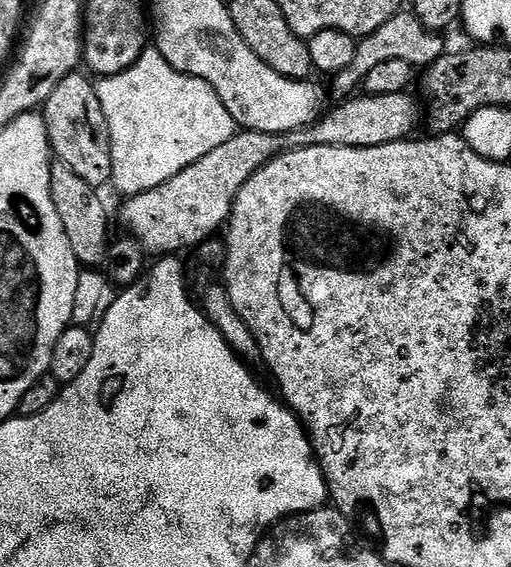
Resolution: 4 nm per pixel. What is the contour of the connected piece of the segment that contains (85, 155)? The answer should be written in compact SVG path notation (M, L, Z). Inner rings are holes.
M75 71L60 79L56 91L48 95L41 115L46 120L53 156L72 167L72 171L76 171L84 183L103 187L109 186L112 181L112 143L108 135L108 119L104 119L104 107L100 107L97 84L89 79L82 71Z

